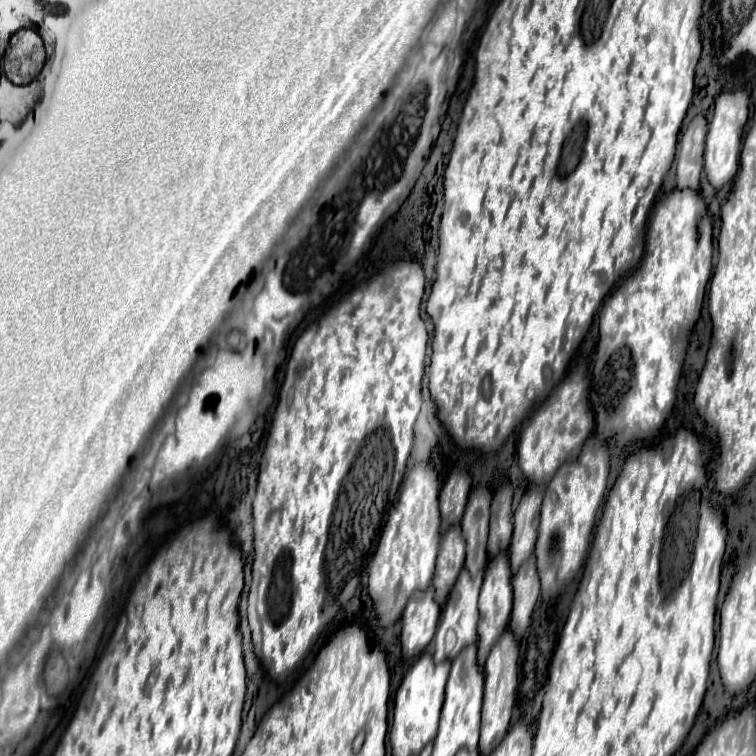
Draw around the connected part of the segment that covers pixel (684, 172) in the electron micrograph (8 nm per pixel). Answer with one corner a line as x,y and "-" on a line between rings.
695,115
687,125
685,133
677,145
677,187
679,189
699,189
699,179
703,171
703,153
705,153
705,135
707,135
707,119
703,115

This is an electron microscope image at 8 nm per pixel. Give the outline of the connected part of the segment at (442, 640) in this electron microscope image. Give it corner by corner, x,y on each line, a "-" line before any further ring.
463,571
459,575
459,579
455,581
445,605
443,605
443,613
437,625
437,633
433,637
435,643
435,653
433,653
433,661
441,663
443,659
453,659
465,645
471,645
477,641
477,595
479,595
479,587
481,587
481,573
477,577
471,577
467,571

